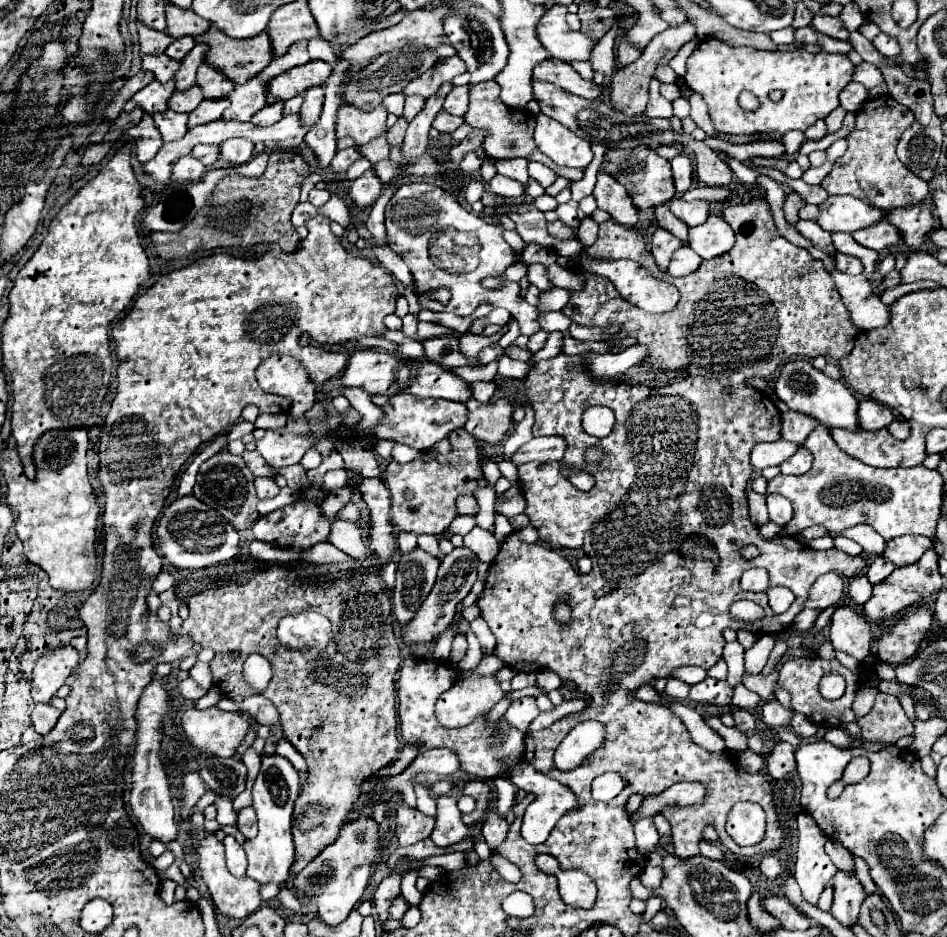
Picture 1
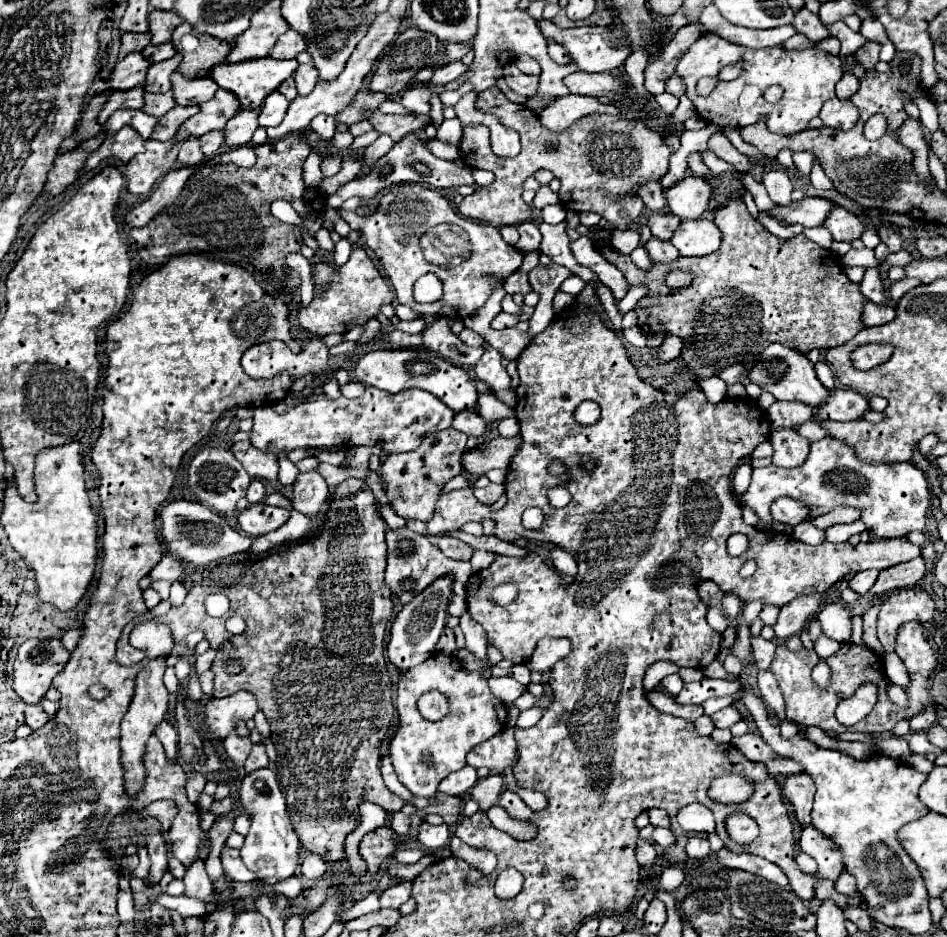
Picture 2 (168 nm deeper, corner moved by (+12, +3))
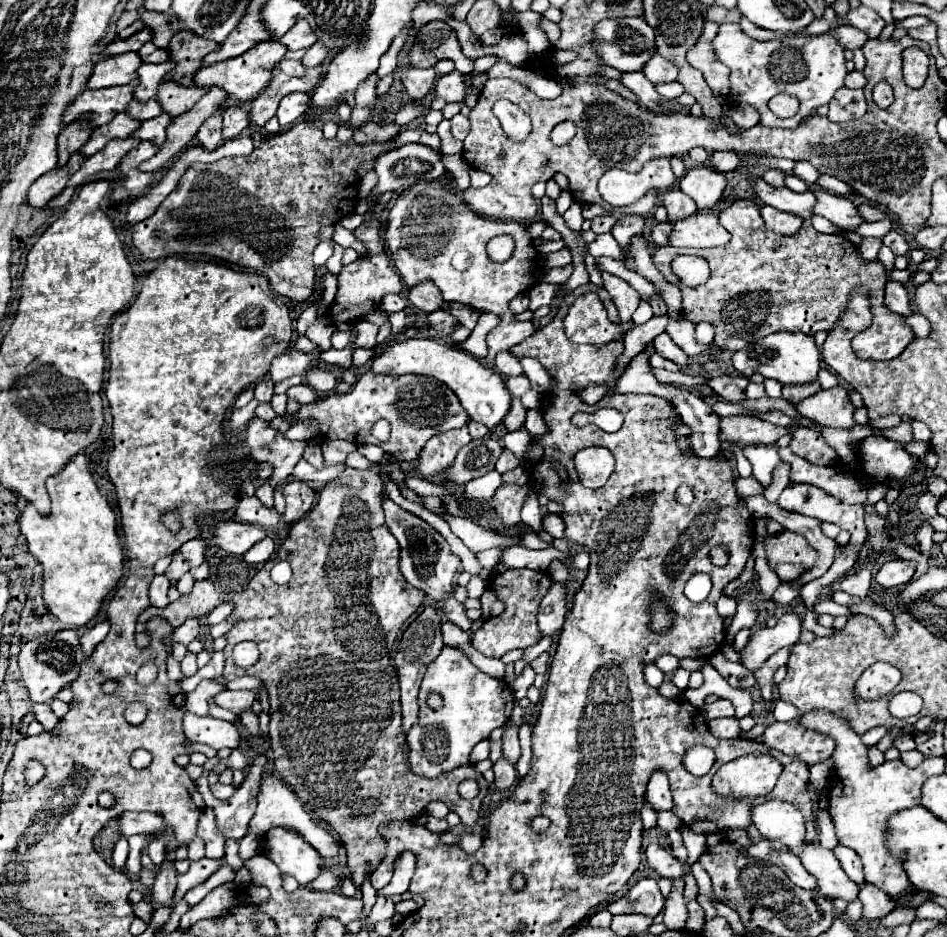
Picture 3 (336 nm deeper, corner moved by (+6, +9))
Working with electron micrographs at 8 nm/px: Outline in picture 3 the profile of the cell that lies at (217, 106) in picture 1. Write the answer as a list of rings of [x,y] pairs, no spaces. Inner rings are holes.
[[[162,112],[160,116],[142,122],[142,128],[138,128],[138,132],[134,132],[134,138],[150,140],[156,146],[160,146],[166,140],[166,128],[170,126],[170,122],[172,122],[172,116],[166,116],[166,112]]]

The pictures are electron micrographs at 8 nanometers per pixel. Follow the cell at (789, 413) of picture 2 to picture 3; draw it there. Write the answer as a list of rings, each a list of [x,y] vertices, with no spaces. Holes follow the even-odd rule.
[[[812,382],[812,384],[802,384],[802,386],[784,386],[782,390],[782,396],[792,402],[792,404],[798,404],[810,396],[814,396],[814,392],[820,390],[820,384],[818,382]]]

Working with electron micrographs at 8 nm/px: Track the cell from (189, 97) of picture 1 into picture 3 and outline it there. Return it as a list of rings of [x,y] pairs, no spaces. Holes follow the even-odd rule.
[[[132,100],[132,104],[126,108],[128,114],[136,120],[150,120],[154,116],[158,116],[162,112],[162,108],[158,108],[158,100],[148,100],[148,102],[140,102],[140,100]]]

